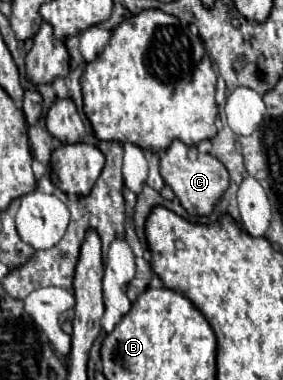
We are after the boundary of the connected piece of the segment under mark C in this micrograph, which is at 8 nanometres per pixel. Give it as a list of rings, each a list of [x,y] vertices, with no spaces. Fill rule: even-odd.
[[[173,141],[165,153],[161,153],[161,177],[173,189],[181,205],[191,215],[209,215],[229,185],[229,173],[225,165],[209,153],[199,153],[197,147],[189,147],[183,141]]]

